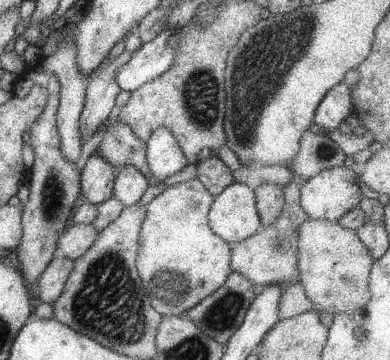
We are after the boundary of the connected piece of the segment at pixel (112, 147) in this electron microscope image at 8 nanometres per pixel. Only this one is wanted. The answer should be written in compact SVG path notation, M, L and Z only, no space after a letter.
M116 121L113 125L101 130L101 142L99 145L97 144L95 152L101 155L104 160L111 161L113 167L131 164L135 170L149 179L149 169L145 159L145 142L135 136L130 127L121 121Z

